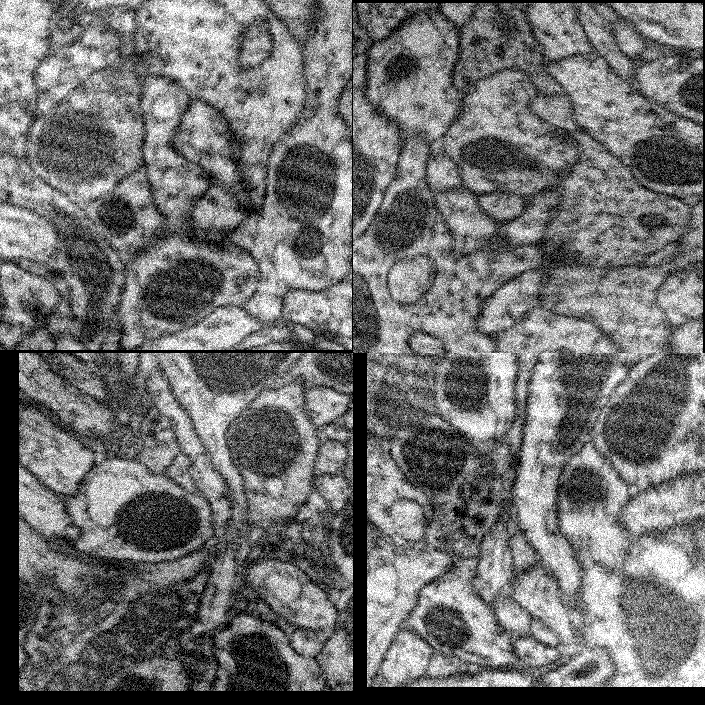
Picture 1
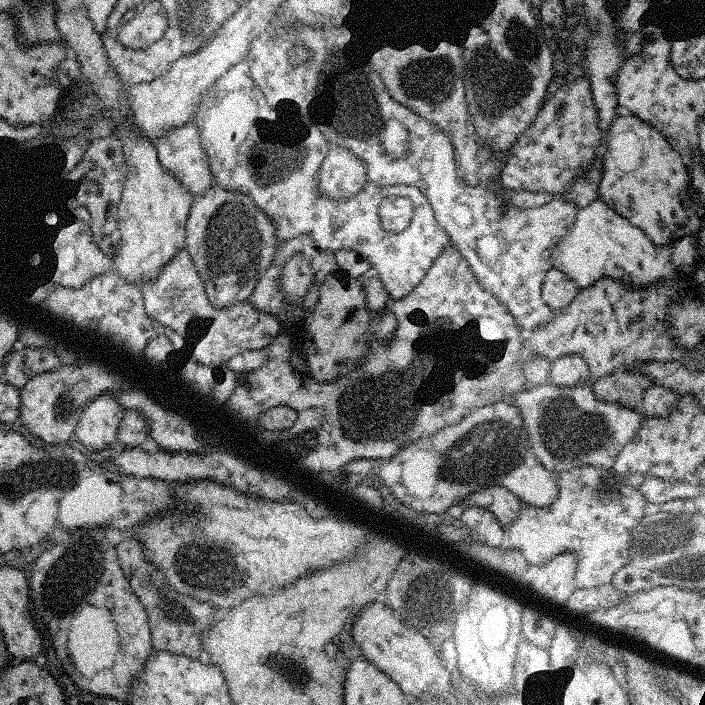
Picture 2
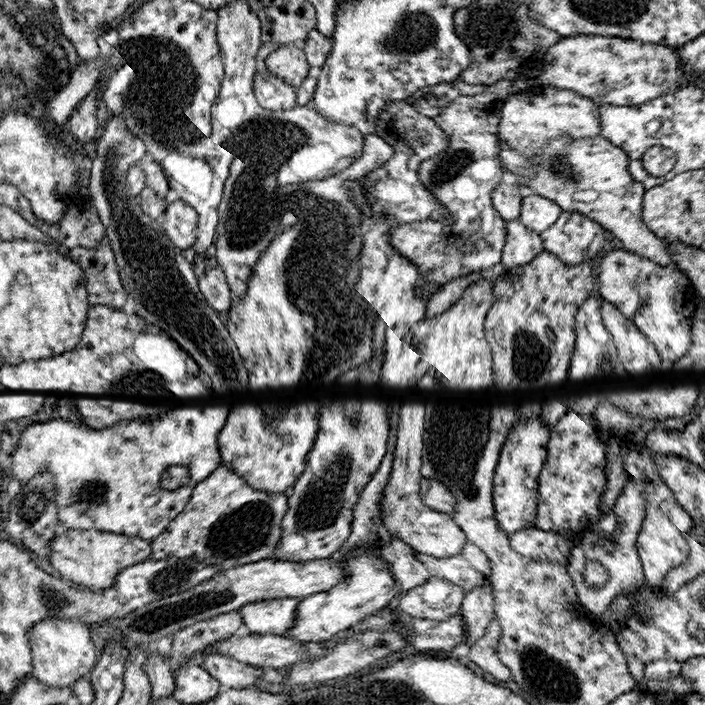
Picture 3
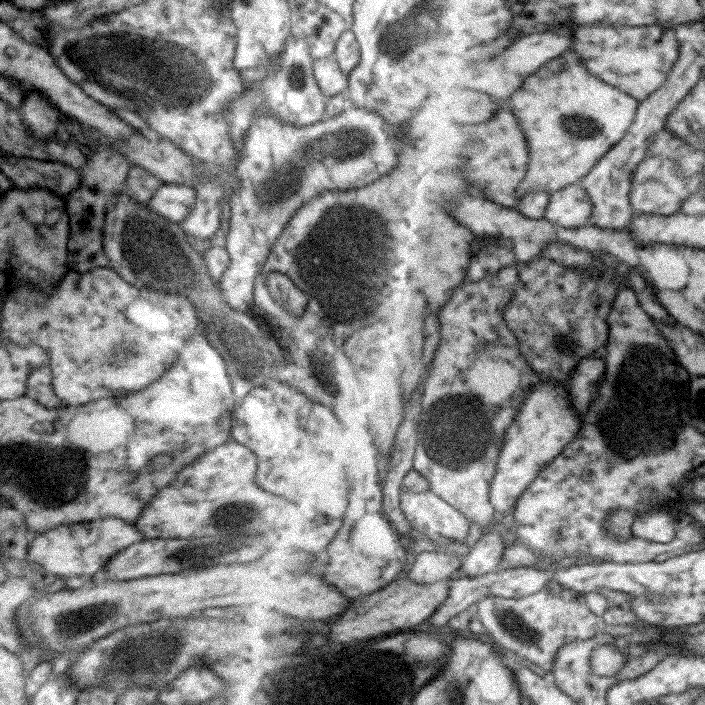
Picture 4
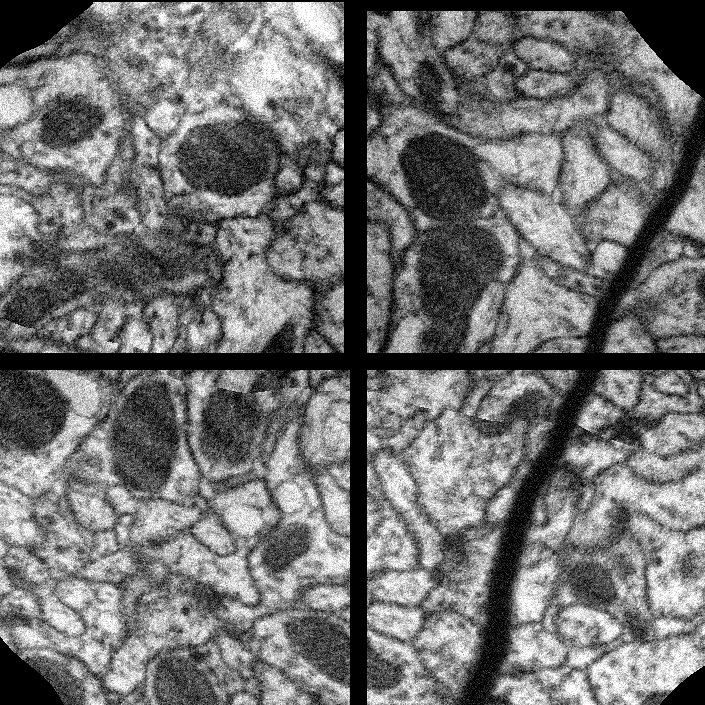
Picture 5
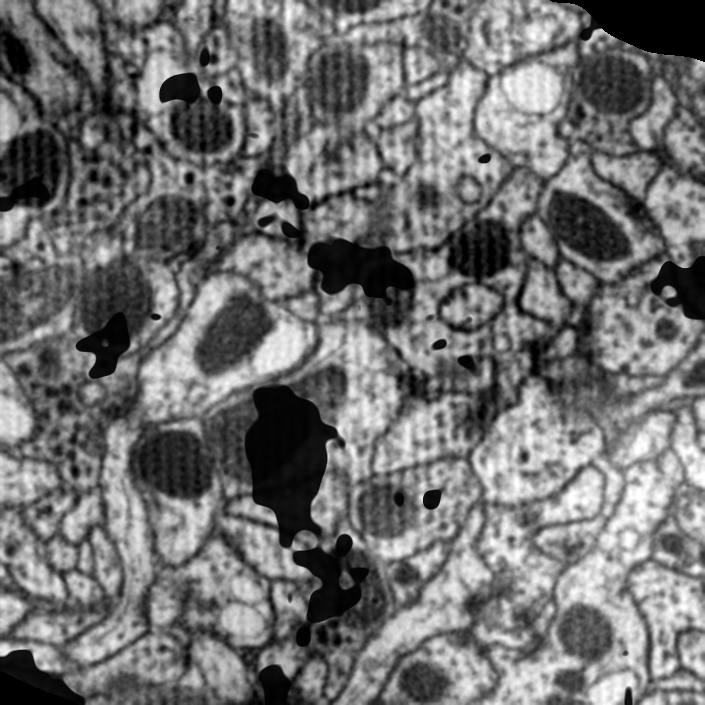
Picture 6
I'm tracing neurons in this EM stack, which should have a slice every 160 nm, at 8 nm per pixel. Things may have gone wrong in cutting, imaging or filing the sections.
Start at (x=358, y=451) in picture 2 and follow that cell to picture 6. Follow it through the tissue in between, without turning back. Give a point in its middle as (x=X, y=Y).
(x=400, y=295)

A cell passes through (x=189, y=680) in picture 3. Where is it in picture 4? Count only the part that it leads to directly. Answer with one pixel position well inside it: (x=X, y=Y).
(x=195, y=685)

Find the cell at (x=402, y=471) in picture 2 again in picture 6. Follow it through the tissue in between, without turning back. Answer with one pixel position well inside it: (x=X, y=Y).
(x=425, y=211)

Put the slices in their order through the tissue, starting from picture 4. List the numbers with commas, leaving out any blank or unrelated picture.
4, 3, 5, 6, 1, 2

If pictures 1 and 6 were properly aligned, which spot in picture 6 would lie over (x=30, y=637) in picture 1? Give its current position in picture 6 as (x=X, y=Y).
(x=36, y=215)

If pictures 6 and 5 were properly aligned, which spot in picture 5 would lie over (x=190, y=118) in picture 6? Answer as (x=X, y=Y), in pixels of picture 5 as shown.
(x=91, y=286)

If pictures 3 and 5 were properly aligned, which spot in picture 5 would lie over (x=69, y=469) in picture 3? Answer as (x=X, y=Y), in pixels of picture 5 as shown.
(x=235, y=53)

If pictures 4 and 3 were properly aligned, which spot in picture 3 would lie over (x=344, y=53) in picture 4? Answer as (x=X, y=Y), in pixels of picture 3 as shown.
(x=324, y=45)

